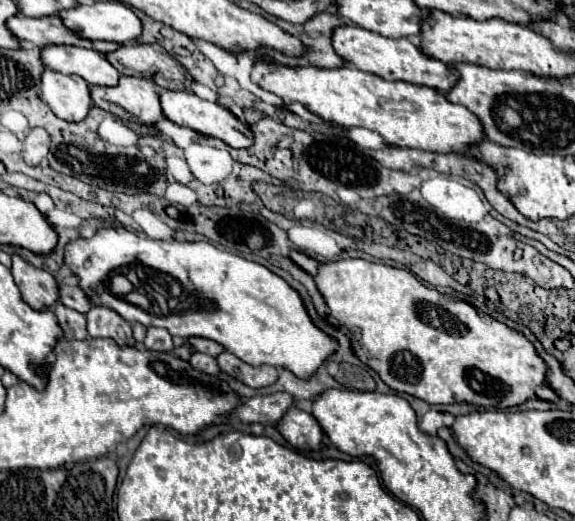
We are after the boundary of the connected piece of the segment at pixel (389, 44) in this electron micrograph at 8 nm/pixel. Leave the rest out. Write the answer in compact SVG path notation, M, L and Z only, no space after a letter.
M342 25L332 31L332 47L346 63L350 63L362 71L374 73L382 79L406 81L406 83L414 83L414 85L426 85L432 89L450 87L450 83L454 83L454 71L450 71L450 67L446 63L430 59L416 45L412 45L408 39L402 39L402 37L390 39L390 37L382 37L374 31L362 29L358 25Z

